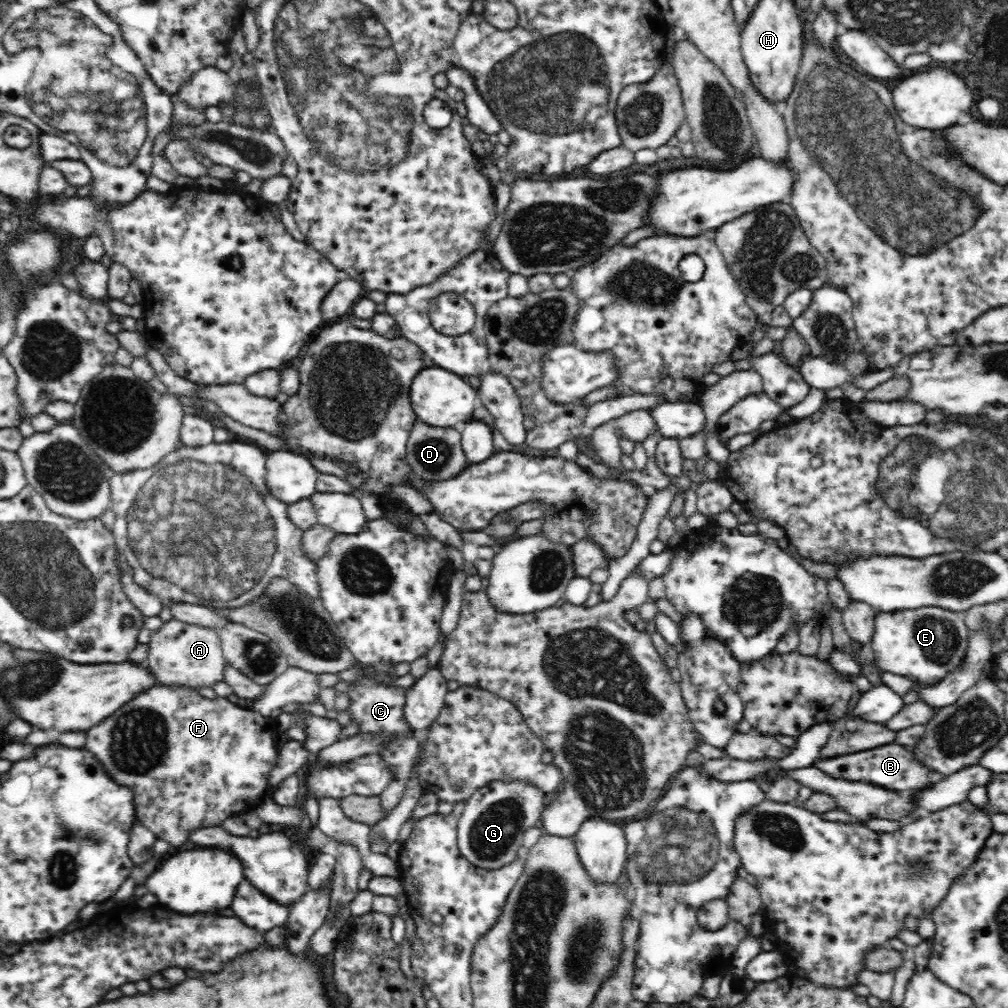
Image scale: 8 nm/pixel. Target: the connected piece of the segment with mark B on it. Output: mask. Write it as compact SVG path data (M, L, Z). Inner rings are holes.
M896 742L826 759L821 758L813 765L823 769L830 776L843 777L851 781L864 781L891 791L906 793L908 790L918 791L932 785L928 782L926 768L921 766L920 762L914 762L909 748Z

